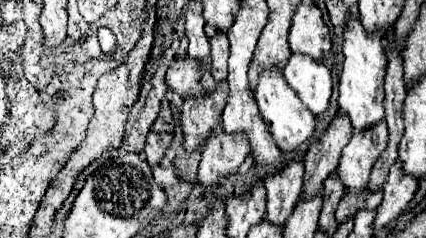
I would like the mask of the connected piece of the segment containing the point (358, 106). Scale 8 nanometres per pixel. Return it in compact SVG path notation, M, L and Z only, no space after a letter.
M357 16L349 20L349 28L343 36L343 72L339 78L339 108L341 114L351 120L353 132L365 132L367 128L373 128L377 122L383 120L383 78L387 70L387 58L383 52L383 40L373 34L369 36L365 28L361 28L361 22Z

